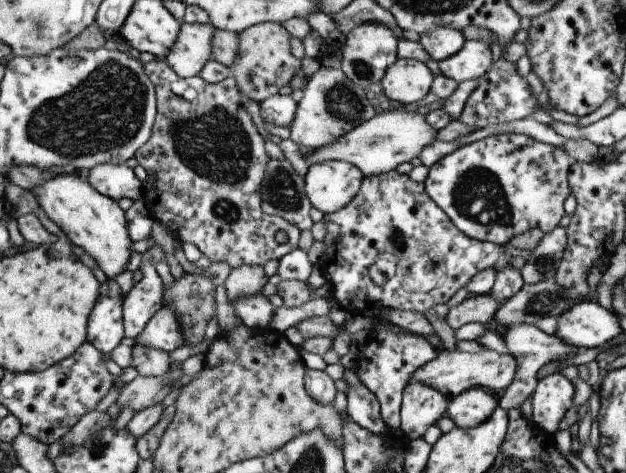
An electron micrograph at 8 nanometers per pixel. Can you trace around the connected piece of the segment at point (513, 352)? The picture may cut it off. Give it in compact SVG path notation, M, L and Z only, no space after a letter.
M525 323L508 325L504 335L501 335L501 341L503 341L508 353L516 360L517 366L514 384L507 387L503 394L497 397L497 405L505 412L513 409L513 407L520 409L525 399L531 397L536 385L535 374L542 365L549 362L558 362L565 355L571 355L571 353L575 355L577 352L582 352L571 347L571 345L567 345L567 343L563 343L563 341L559 341L555 335L546 335L539 331L537 327Z

